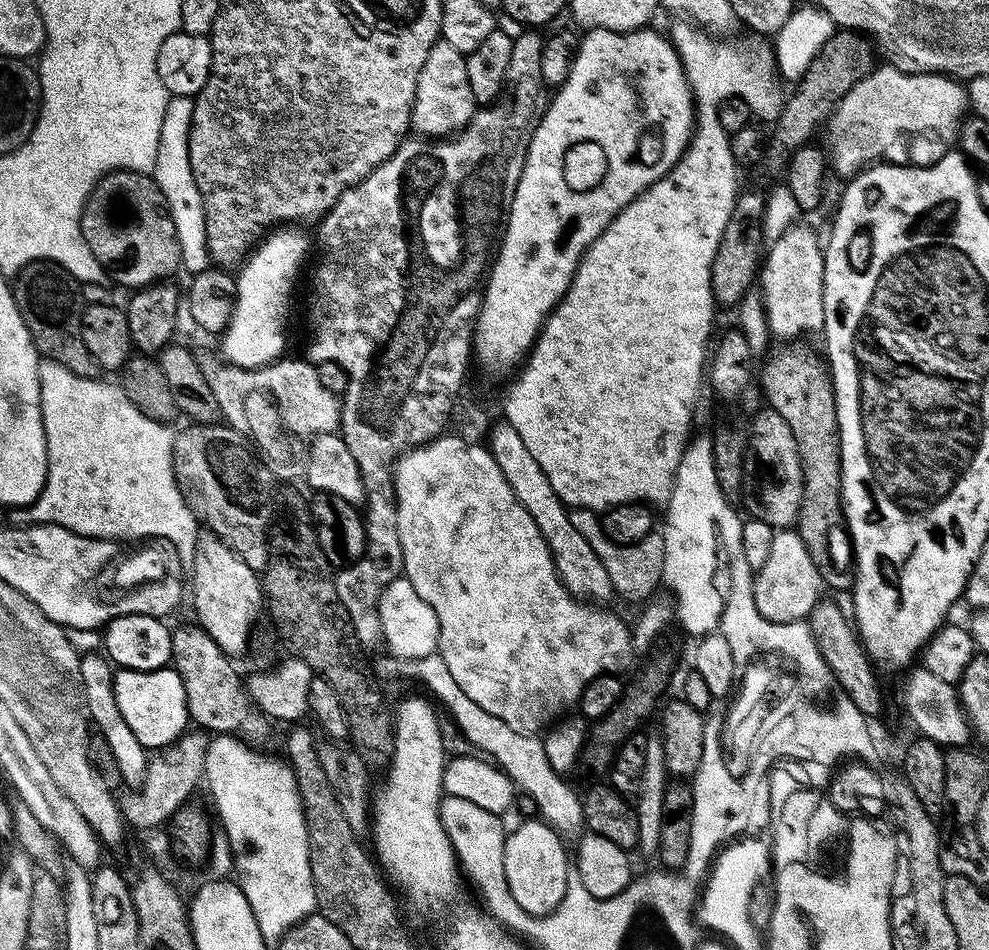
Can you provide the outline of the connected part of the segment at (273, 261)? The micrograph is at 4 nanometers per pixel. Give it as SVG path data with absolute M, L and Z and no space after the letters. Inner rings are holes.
M280 226L269 231L252 249L243 261L236 276L236 305L228 327L222 333L220 348L224 351L223 359L236 368L260 368L285 355L284 347L288 344L288 336L284 333L284 319L288 316L288 307L292 304L292 287L296 284L296 275L300 272L300 263L310 248L307 240L296 226Z

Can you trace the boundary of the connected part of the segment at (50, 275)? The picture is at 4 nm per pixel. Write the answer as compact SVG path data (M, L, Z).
M36 260L15 273L12 297L16 299L24 324L41 357L58 362L58 366L66 366L66 370L79 376L96 378L101 375L102 369L94 354L86 350L86 342L82 342L82 303L76 297L76 288L78 289L77 281L59 264Z

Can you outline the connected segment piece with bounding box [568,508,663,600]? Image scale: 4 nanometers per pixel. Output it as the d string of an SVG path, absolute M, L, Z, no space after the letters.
M572 508L568 518L574 530L590 542L594 554L606 566L606 574L610 578L615 595L621 596L624 600L644 600L655 588L658 588L658 561L663 554L663 542L659 535L653 534L642 538L637 544L616 544L600 528L600 521L597 513L590 508Z

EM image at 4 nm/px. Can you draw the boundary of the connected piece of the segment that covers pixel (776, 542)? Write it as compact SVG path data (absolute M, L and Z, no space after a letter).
M780 530L773 535L770 542L770 554L766 562L755 569L753 579L753 598L759 615L774 623L790 623L811 617L812 609L820 602L822 577L814 566L799 531Z

